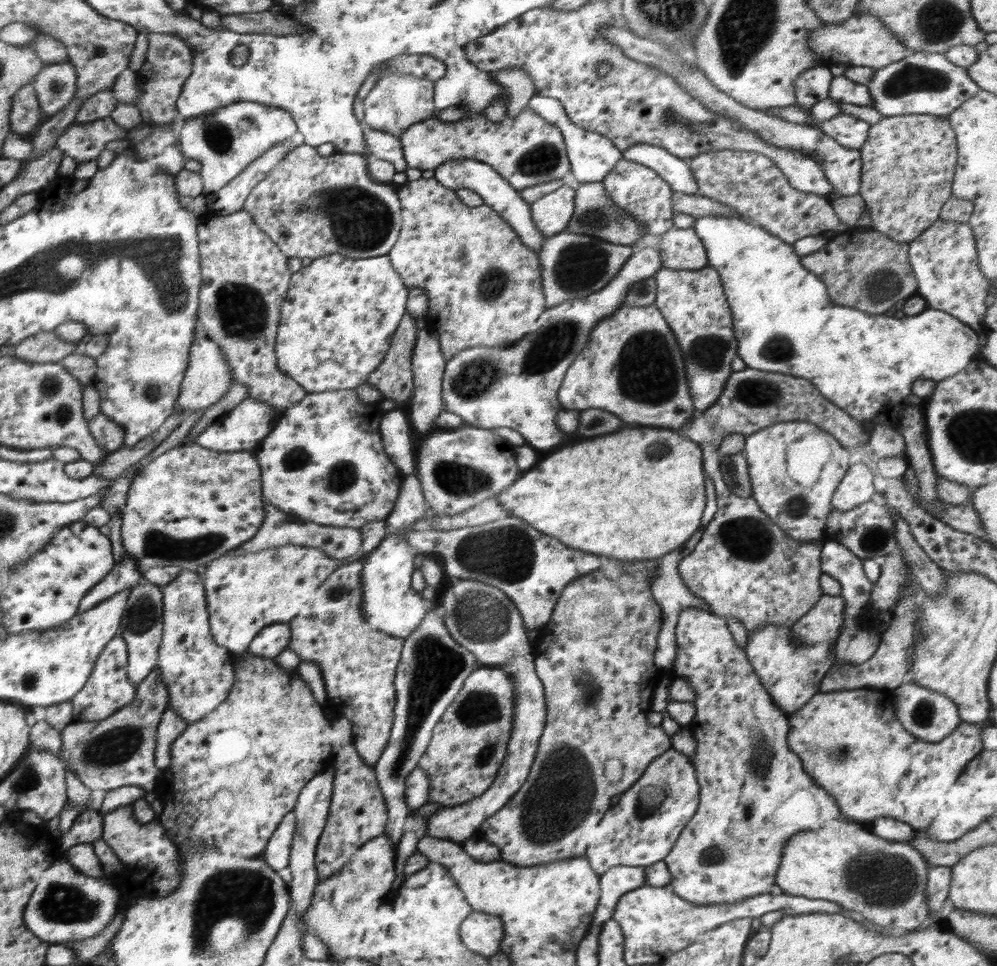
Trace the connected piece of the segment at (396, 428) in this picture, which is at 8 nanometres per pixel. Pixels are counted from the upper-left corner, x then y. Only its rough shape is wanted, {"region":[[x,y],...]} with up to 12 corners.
{"region":[[400,410],[384,412],[381,439],[390,460],[414,474],[411,425]]}

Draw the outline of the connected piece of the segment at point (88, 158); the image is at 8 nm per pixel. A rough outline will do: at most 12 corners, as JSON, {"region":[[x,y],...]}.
{"region":[[108,115],[71,124],[55,147],[79,165],[128,130]]}

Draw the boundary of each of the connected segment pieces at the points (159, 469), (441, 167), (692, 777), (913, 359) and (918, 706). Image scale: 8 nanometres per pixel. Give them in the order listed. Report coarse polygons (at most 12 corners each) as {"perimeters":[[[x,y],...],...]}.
{"perimeters":[[[181,444],[128,488],[140,572],[196,571],[264,524],[256,452]],[[448,159],[430,173],[479,194],[538,254],[545,236],[530,204],[489,164]],[[671,748],[606,811],[586,860],[663,861],[698,805],[693,762]],[[696,218],[746,367],[898,429],[979,336],[834,304],[791,244]],[[908,681],[890,692],[900,724],[936,742],[961,723],[946,695]]]}

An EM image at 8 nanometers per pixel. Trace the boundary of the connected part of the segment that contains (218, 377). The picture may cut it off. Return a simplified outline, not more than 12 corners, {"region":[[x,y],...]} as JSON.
{"region":[[195,333],[175,410],[203,414],[233,383],[219,344]]}

